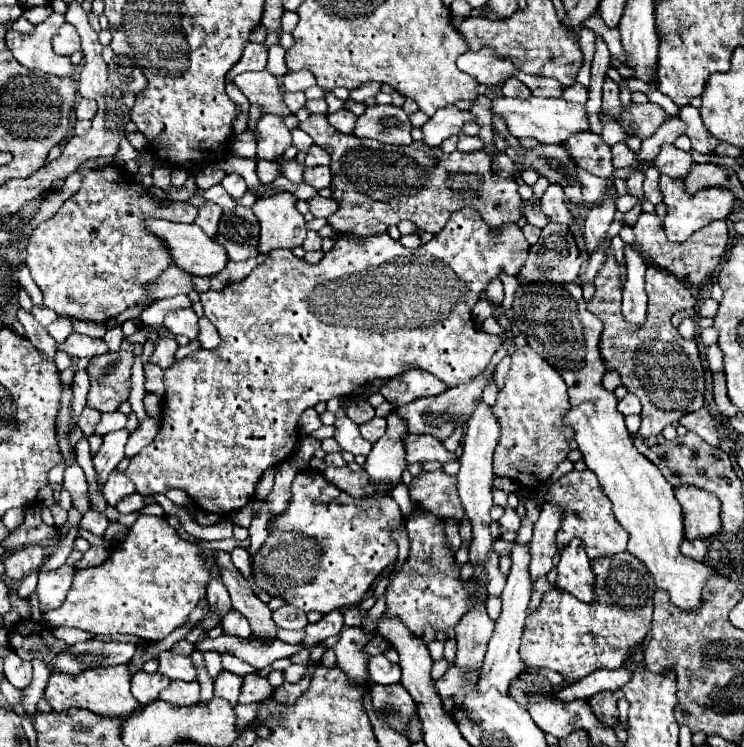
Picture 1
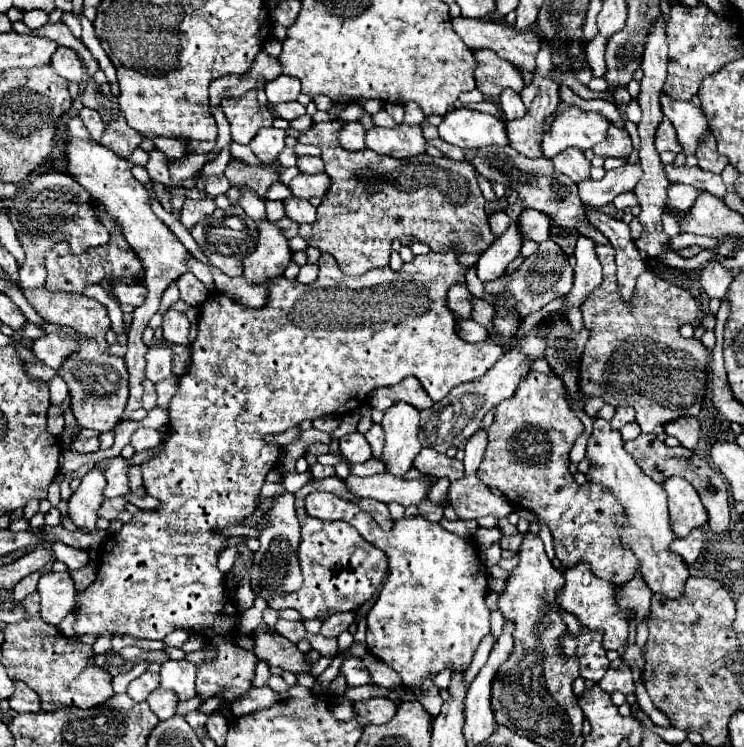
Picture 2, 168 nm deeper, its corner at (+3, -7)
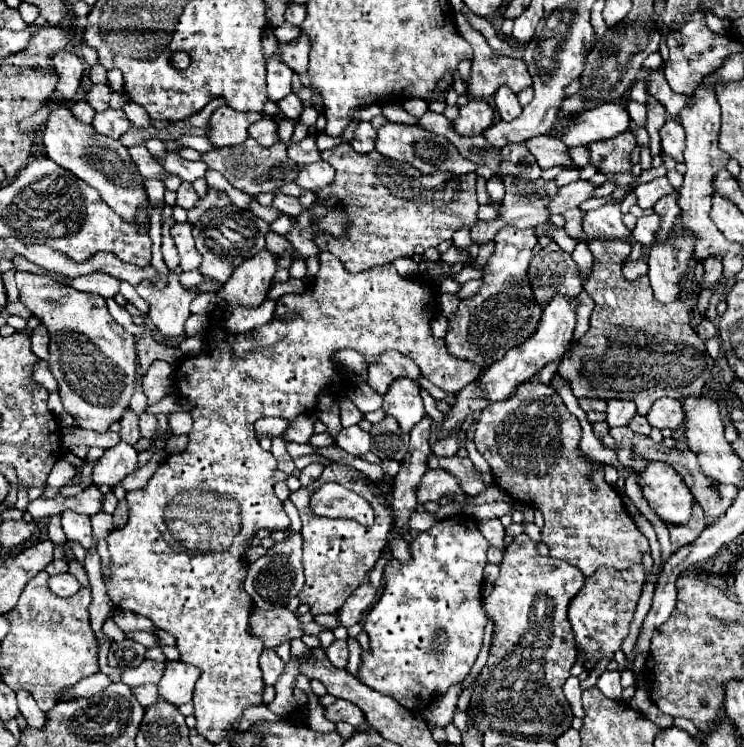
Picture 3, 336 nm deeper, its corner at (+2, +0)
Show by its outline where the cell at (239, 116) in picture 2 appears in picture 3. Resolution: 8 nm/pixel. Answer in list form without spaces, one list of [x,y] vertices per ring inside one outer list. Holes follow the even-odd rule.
[[[219,107],[211,115],[211,133],[209,139],[217,147],[227,145],[239,145],[247,139],[247,127],[255,121],[261,121],[263,113],[251,113],[251,111],[235,111],[231,107]]]

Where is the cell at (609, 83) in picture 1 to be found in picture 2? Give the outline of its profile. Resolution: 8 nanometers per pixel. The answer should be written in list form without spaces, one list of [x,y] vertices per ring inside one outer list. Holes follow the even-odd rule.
[[[612,126],[608,132],[608,138],[604,142],[596,144],[592,150],[596,156],[602,156],[602,158],[610,158],[610,156],[628,158],[632,152],[632,142],[630,142],[630,136],[626,130]]]

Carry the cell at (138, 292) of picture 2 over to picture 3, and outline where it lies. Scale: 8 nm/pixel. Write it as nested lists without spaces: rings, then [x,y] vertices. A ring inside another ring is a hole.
[[[91,273],[91,275],[81,275],[75,277],[69,287],[75,287],[77,291],[89,291],[89,293],[97,293],[105,299],[111,299],[119,293],[119,285],[121,281],[117,277],[105,275],[105,273]]]

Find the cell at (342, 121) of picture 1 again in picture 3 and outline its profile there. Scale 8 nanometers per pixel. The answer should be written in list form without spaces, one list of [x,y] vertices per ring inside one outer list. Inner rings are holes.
[[[359,121],[355,129],[355,137],[351,139],[351,147],[359,153],[369,153],[375,149],[375,137],[377,137],[377,131],[371,127],[371,123]]]

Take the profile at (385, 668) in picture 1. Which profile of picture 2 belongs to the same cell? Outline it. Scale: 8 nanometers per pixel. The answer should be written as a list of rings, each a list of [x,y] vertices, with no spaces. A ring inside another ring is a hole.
[[[352,654],[344,656],[344,662],[340,666],[340,676],[346,680],[348,686],[362,686],[362,684],[372,682],[370,676],[368,676],[368,670],[362,664],[362,660],[352,656]]]

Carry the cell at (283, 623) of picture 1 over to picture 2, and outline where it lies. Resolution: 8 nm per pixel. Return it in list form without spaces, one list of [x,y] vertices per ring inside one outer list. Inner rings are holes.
[[[278,620],[276,630],[284,638],[288,638],[292,644],[298,644],[304,638],[304,632],[306,632],[306,628],[302,622],[290,622],[290,620]]]

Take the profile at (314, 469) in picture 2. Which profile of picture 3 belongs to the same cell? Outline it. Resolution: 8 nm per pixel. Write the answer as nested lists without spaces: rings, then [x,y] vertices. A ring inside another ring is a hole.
[[[311,463],[311,465],[307,465],[307,467],[301,471],[301,475],[299,475],[301,485],[313,483],[313,481],[321,475],[321,471],[323,471],[323,465],[321,465],[321,463]]]

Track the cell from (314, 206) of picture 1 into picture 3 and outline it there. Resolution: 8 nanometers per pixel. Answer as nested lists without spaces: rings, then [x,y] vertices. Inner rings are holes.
[[[275,193],[275,199],[273,199],[273,207],[285,215],[291,215],[291,217],[299,217],[305,209],[299,201],[299,197],[291,197],[291,195],[283,195],[283,193]]]

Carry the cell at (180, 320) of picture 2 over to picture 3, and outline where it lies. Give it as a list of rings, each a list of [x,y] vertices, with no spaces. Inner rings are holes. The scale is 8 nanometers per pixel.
[[[173,273],[173,277],[169,277],[171,283],[165,289],[155,289],[153,283],[149,283],[147,279],[143,279],[135,291],[149,303],[149,319],[153,321],[153,325],[169,337],[179,337],[185,335],[185,321],[189,319],[191,311],[189,311],[189,303],[195,295],[185,293],[185,289],[179,283],[179,277]]]

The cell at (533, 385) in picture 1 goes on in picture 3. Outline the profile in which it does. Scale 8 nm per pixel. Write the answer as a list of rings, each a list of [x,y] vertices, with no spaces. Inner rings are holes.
[[[531,377],[517,387],[511,399],[491,403],[483,409],[473,441],[477,451],[491,465],[495,485],[513,501],[535,507],[543,513],[545,527],[541,529],[541,541],[551,549],[551,557],[563,559],[565,563],[577,567],[585,577],[593,575],[599,567],[613,567],[617,571],[629,569],[631,565],[641,563],[643,553],[649,551],[649,541],[637,529],[629,511],[623,507],[621,495],[603,479],[603,473],[597,471],[597,465],[585,459],[577,449],[579,439],[581,425],[577,417],[567,411],[559,393],[551,385]]]

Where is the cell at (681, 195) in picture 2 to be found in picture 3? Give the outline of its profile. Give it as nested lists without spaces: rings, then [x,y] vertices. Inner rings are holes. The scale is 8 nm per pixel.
[[[673,191],[673,193],[665,195],[665,197],[661,197],[661,199],[657,201],[657,205],[653,207],[653,209],[663,217],[663,223],[661,223],[659,231],[657,231],[657,235],[659,235],[661,239],[667,237],[667,233],[669,233],[671,227],[673,227],[675,217],[681,213],[681,207],[677,205],[677,197],[679,197],[679,193]]]

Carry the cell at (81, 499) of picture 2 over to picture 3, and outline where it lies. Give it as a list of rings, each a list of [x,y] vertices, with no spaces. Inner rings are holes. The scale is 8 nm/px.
[[[63,511],[63,531],[67,539],[73,539],[81,543],[85,549],[93,547],[93,533],[91,533],[91,517],[89,515],[79,515],[75,511]]]

